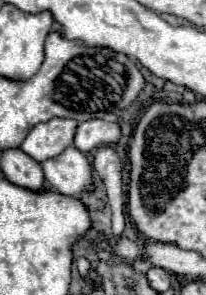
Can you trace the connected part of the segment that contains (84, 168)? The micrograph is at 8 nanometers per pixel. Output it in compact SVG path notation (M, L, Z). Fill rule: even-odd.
M75 146L65 148L59 156L43 162L45 180L51 190L65 196L79 196L81 192L93 192L93 168L85 154Z

